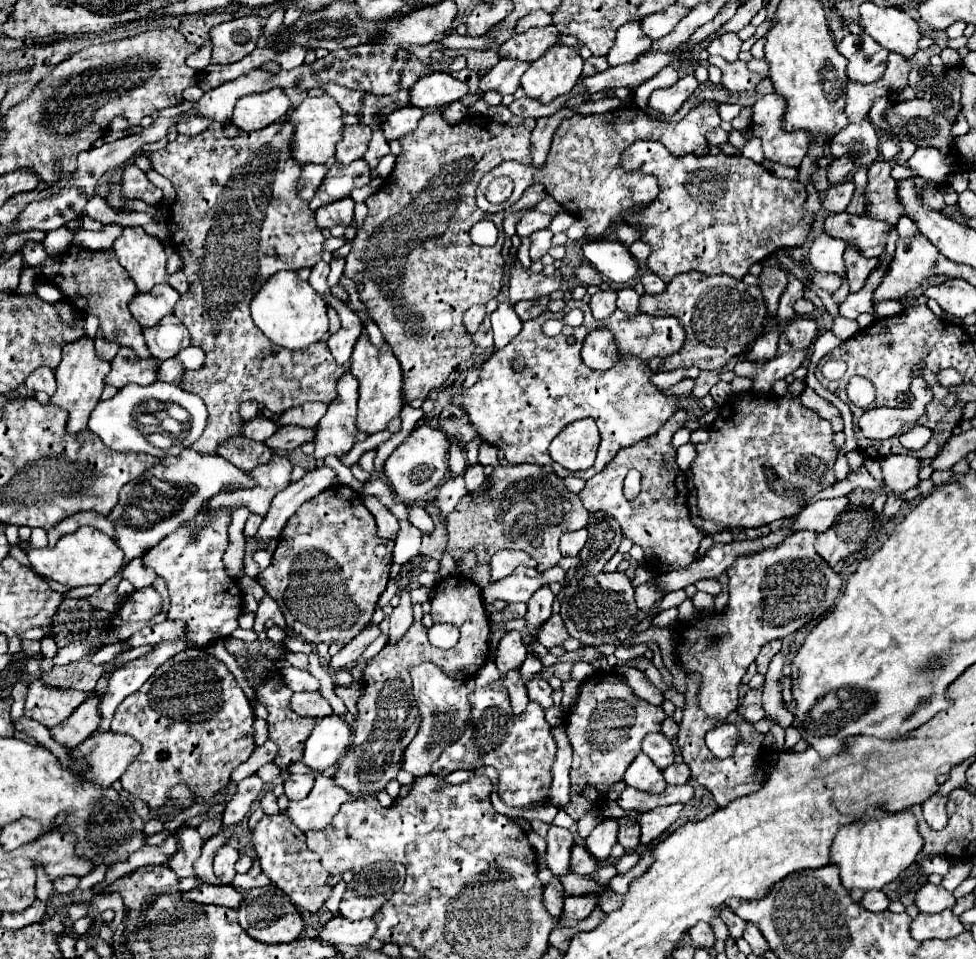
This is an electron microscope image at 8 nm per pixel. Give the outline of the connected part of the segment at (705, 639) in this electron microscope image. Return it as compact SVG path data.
M799 531L789 535L781 545L761 551L757 555L747 555L737 559L729 569L729 603L727 613L699 613L695 621L681 623L675 629L677 641L677 661L687 673L703 675L699 689L701 711L713 721L725 721L727 715L739 705L739 683L747 667L757 659L759 649L771 639L783 639L795 633L805 623L827 613L841 593L841 577L815 553L813 543L817 539L815 531Z

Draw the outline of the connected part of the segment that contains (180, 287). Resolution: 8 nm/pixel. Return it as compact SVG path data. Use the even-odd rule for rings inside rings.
M181 271L169 275L169 277L167 277L167 283L169 283L175 291L179 291L179 293L185 293L185 291L187 291L187 279L185 279L185 275L183 275Z

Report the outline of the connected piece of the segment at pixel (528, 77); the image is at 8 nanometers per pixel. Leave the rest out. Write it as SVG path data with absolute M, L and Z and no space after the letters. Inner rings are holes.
M557 43L553 49L531 63L531 67L521 77L521 87L527 97L539 99L541 103L551 103L553 99L567 95L579 75L583 59L579 47L567 47Z

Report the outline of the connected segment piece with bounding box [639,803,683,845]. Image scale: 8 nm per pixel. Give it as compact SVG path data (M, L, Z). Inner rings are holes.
M675 803L675 805L667 805L667 807L655 807L651 811L645 811L639 817L639 825L641 825L641 843L649 845L653 843L657 837L661 837L681 815L683 805Z

